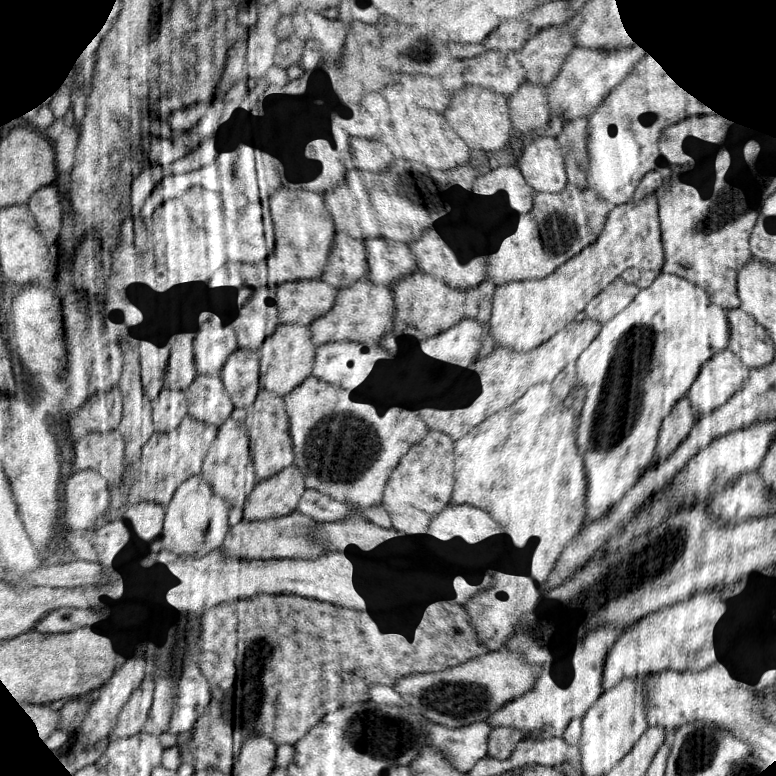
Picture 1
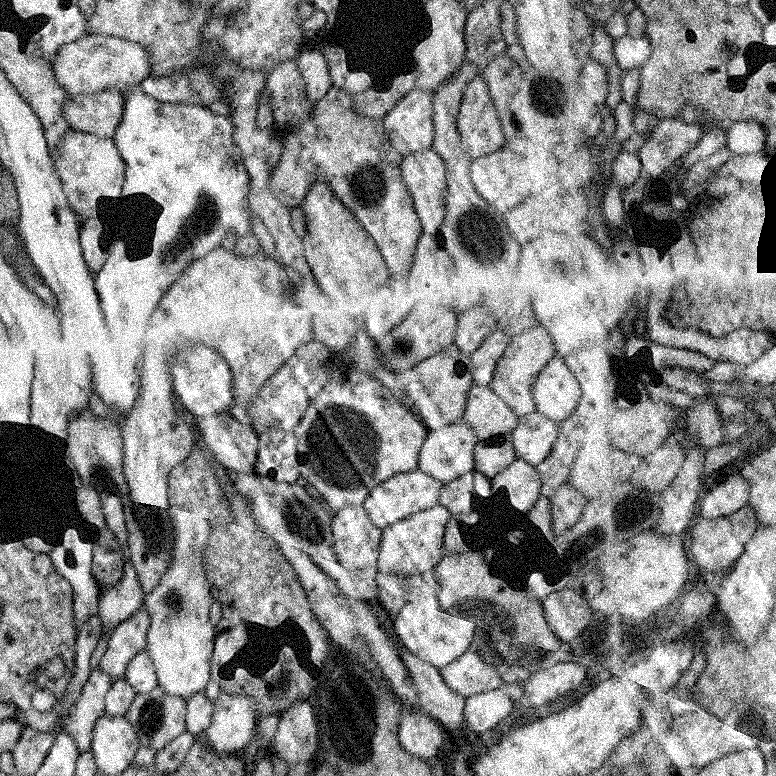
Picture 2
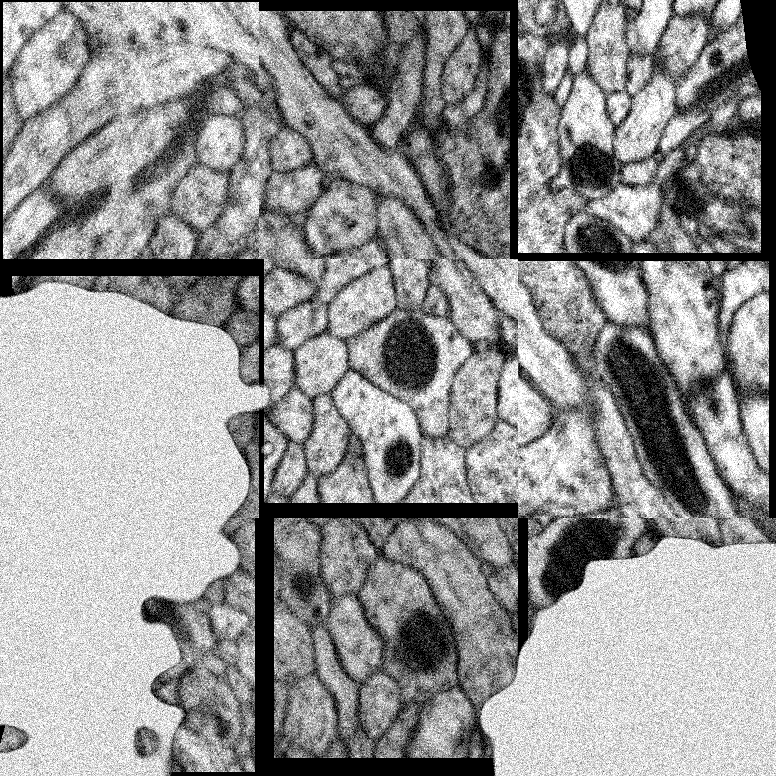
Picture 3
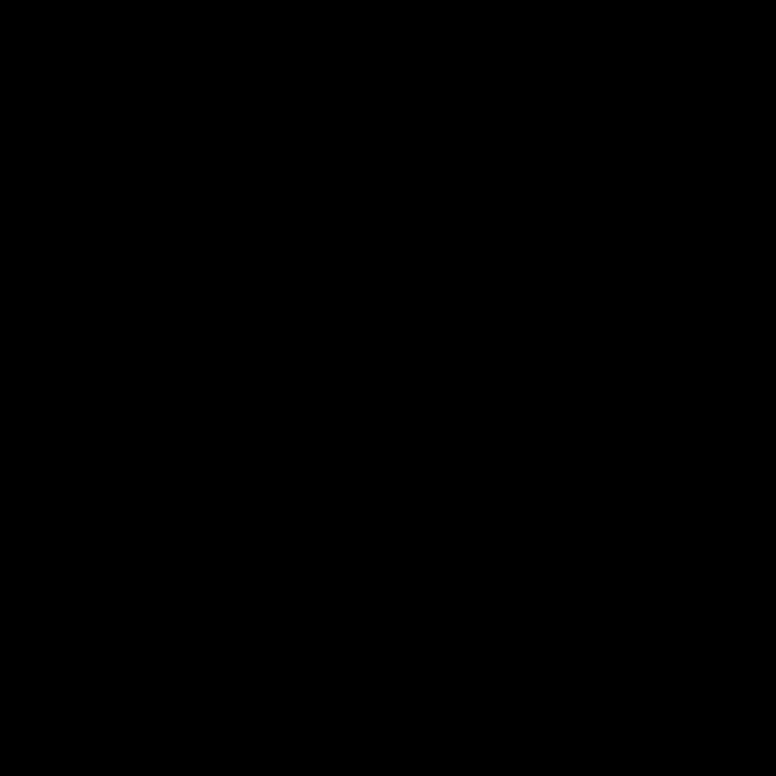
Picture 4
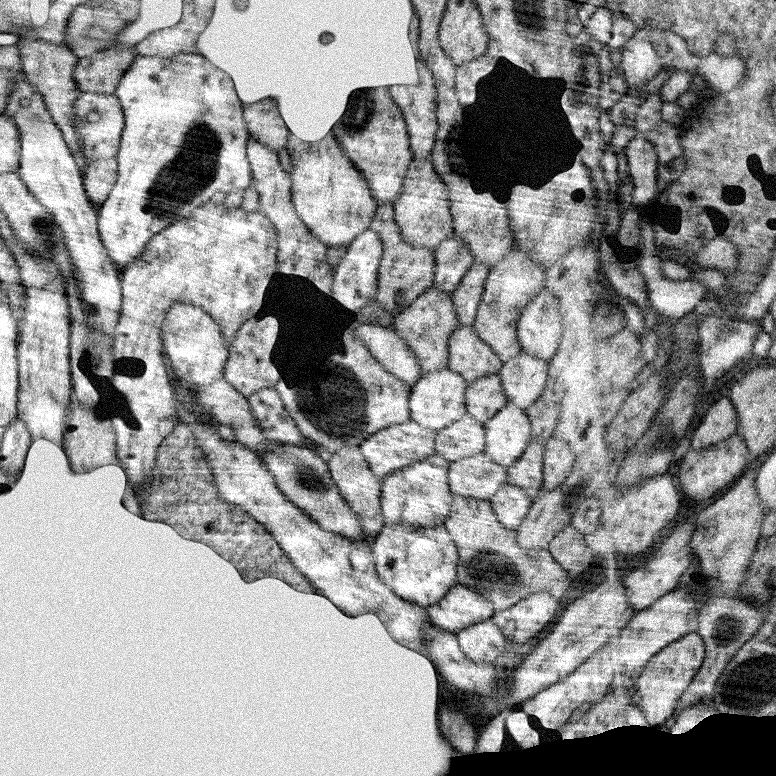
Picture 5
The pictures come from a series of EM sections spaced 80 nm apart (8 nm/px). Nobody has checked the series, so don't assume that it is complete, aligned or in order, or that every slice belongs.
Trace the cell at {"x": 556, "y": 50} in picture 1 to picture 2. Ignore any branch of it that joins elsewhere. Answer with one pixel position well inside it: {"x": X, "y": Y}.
{"x": 483, "y": 38}

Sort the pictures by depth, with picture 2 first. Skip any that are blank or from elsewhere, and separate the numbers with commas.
2, 5, 1, 3

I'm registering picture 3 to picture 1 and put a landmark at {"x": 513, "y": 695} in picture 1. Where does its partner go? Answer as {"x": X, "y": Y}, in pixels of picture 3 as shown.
{"x": 654, "y": 300}

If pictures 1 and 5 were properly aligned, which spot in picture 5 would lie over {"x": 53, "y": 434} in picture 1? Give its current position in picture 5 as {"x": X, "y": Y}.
{"x": 591, "y": 587}

